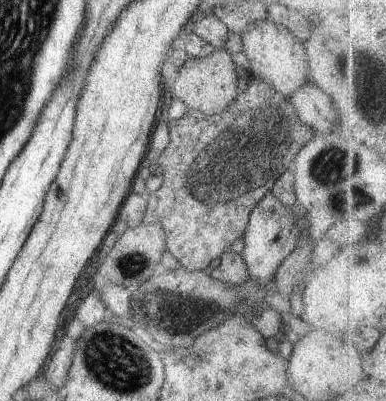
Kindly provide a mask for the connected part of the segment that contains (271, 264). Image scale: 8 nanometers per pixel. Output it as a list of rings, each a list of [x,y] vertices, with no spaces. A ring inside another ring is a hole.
[[[270,193],[263,196],[250,213],[246,230],[243,234],[243,251],[239,255],[245,264],[248,278],[259,285],[270,287],[275,270],[281,265],[281,262],[294,250],[295,243],[302,235],[297,226],[296,218],[289,210],[285,209]]]

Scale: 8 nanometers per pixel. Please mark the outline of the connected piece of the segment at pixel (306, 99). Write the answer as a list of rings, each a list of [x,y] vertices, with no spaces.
[[[311,81],[304,83],[287,100],[300,122],[310,127],[315,134],[327,133],[334,124],[336,114],[332,99]]]

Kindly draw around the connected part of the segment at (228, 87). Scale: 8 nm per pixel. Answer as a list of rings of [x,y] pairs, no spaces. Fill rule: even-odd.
[[[215,49],[209,57],[192,58],[188,57],[177,77],[168,90],[171,99],[182,102],[187,109],[203,114],[203,116],[215,115],[225,108],[237,97],[237,76],[235,76],[235,65],[231,61],[230,54],[223,49]]]

